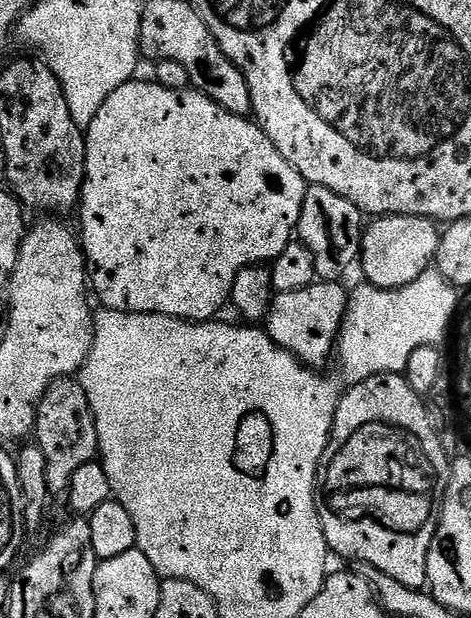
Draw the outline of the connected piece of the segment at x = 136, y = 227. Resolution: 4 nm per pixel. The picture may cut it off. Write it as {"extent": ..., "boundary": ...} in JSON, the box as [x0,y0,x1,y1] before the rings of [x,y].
{"extent":[80,81,307,323],"boundary":[[[131,81],[120,85],[120,89],[116,89],[116,93],[112,93],[112,97],[108,97],[108,101],[104,101],[104,105],[100,105],[100,113],[96,113],[96,117],[92,117],[92,125],[85,128],[86,136],[86,180],[82,183],[82,198],[80,200],[80,212],[82,211],[82,235],[80,231],[80,242],[88,264],[88,279],[92,284],[92,291],[98,294],[98,299],[102,302],[101,306],[108,311],[126,311],[130,315],[167,315],[173,319],[188,319],[191,323],[204,323],[213,320],[230,302],[230,294],[232,293],[232,285],[236,285],[236,277],[240,273],[240,269],[248,269],[259,265],[273,264],[276,257],[280,257],[280,253],[284,253],[284,249],[288,249],[288,245],[295,238],[298,230],[298,222],[300,221],[300,213],[304,205],[304,197],[306,196],[307,182],[303,179],[302,174],[294,168],[293,165],[276,149],[276,145],[272,145],[272,141],[257,122],[251,121],[245,115],[233,115],[228,113],[220,105],[216,105],[216,101],[212,101],[207,95],[193,89],[185,91],[177,91],[176,89],[164,89],[159,83],[147,81],[147,83],[138,83],[139,81]]]}

